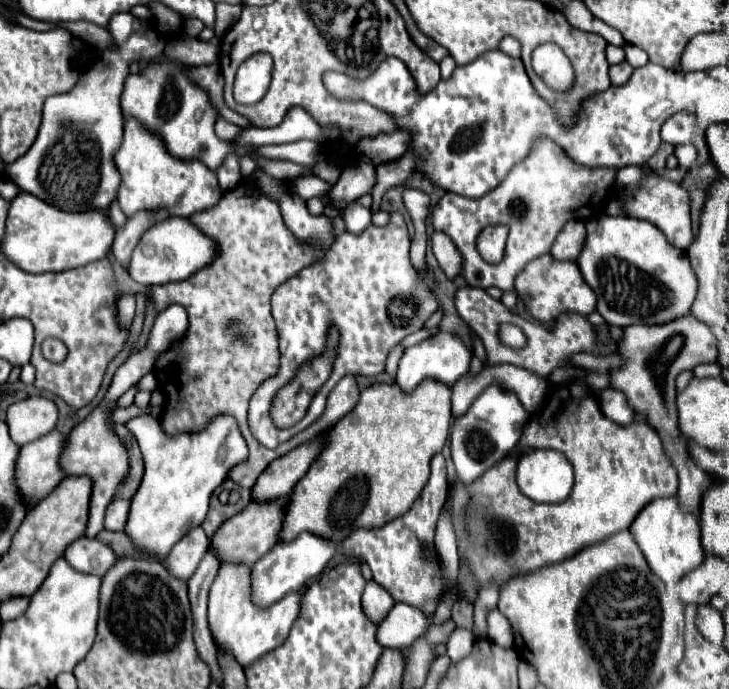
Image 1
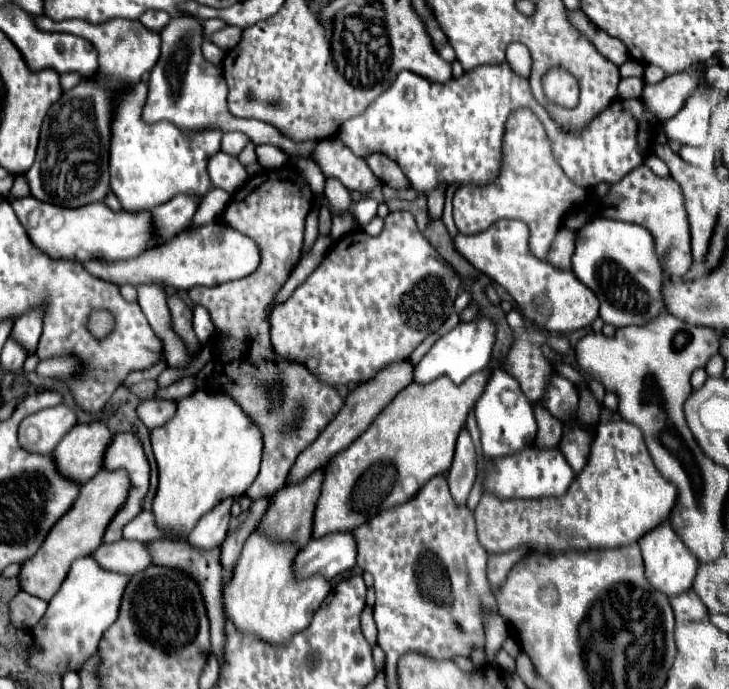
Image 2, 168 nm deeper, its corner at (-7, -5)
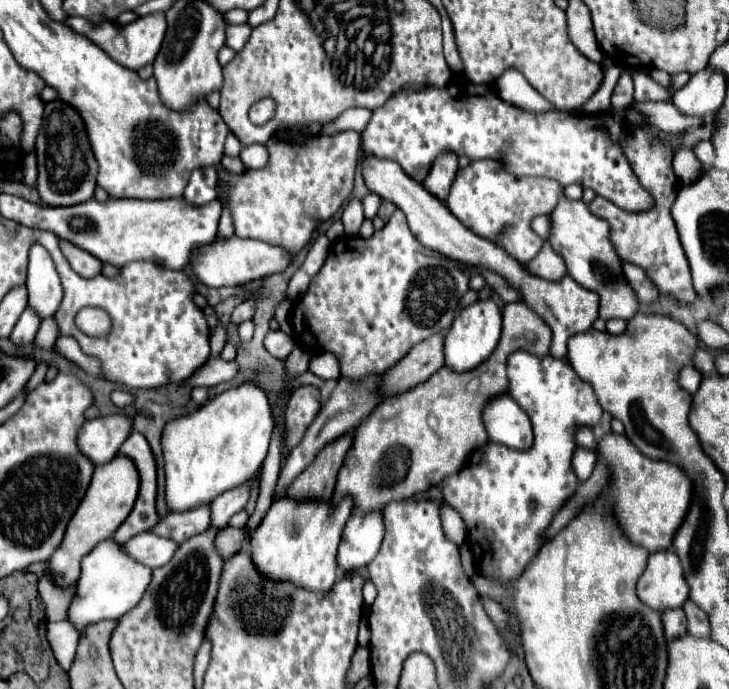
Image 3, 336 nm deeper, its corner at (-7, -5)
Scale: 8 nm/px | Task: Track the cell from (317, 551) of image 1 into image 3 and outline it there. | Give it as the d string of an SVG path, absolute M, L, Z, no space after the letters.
M354 511L346 521L338 545L336 555L338 569L342 573L348 573L368 565L376 557L382 537L384 537L384 523L380 511L372 511L368 515L364 515L362 511Z

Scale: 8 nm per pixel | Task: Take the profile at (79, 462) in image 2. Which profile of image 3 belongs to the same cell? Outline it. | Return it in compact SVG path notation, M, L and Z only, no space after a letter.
M108 415L84 421L78 431L78 449L94 463L110 463L116 457L120 445L130 433L132 419L124 415Z

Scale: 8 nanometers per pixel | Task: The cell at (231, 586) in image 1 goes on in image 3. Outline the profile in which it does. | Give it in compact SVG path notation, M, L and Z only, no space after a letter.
M288 497L274 501L250 539L250 555L254 567L258 567L264 579L294 583L296 587L314 593L330 591L338 579L336 549L340 543L342 527L348 521L350 513L350 499L344 499L336 509L330 509L330 503L294 501Z

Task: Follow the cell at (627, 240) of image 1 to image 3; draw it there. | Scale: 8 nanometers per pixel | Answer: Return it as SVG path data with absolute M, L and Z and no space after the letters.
M566 197L560 199L556 209L550 213L552 217L552 235L550 243L554 251L558 251L568 267L568 275L580 283L582 287L600 295L600 317L608 319L632 319L638 313L638 297L632 291L630 283L624 275L624 261L614 251L610 243L610 225L600 217L592 215L584 201L568 201Z

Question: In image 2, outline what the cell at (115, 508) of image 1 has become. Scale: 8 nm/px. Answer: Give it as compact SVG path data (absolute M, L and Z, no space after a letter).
M142 511L138 517L132 519L132 523L128 523L124 527L124 539L134 539L134 541L154 541L154 539L176 539L172 533L162 531L156 521L154 515L150 511Z

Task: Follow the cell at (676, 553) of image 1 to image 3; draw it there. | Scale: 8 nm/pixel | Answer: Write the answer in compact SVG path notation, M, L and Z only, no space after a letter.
M672 549L654 551L648 557L648 567L638 581L638 597L656 611L682 607L688 599L682 565Z

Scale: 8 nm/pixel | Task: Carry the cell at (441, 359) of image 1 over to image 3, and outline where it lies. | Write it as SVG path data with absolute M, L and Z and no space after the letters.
M492 299L472 303L470 307L466 307L464 311L458 313L458 317L454 319L454 323L444 339L444 355L446 355L444 365L450 367L454 373L472 371L474 367L478 367L492 355L492 351L500 339L500 331L502 331L502 315L500 315L496 303Z

